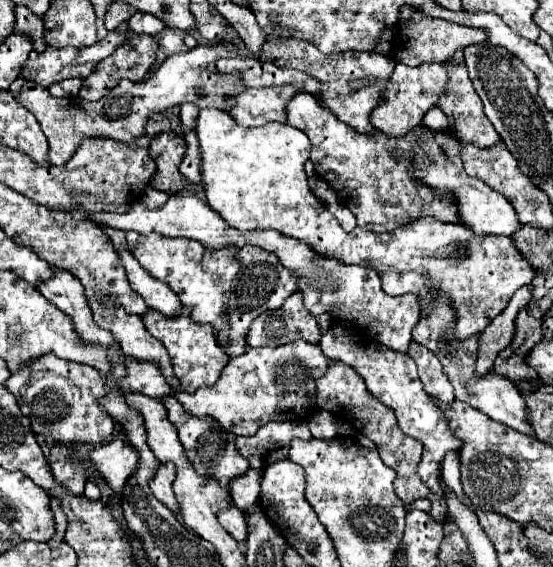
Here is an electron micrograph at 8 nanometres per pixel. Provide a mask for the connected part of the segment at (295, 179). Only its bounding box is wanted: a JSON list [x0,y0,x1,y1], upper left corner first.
[196,108,534,340]

